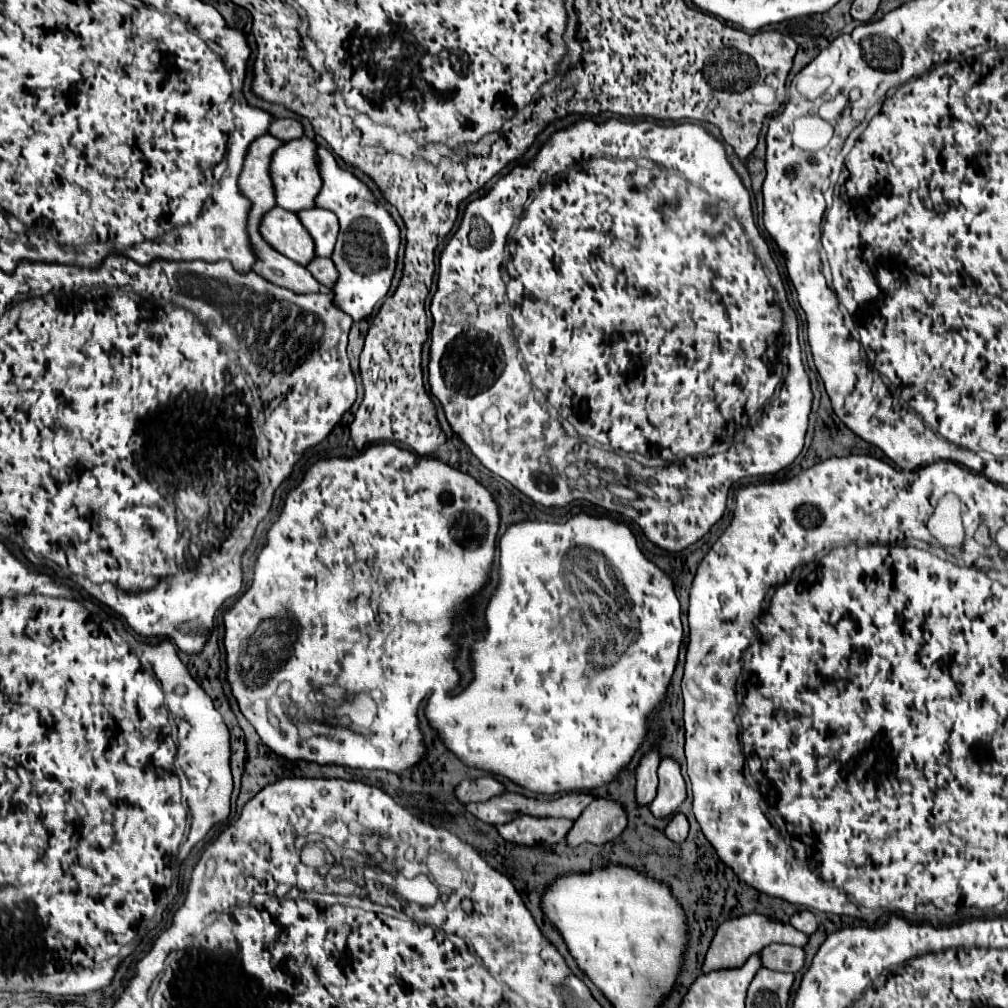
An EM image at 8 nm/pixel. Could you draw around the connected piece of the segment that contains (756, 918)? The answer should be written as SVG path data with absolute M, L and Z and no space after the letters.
M756 913L754 915L742 915L742 917L736 917L736 919L724 921L716 929L716 935L714 935L714 939L712 939L710 947L708 947L706 957L704 957L702 973L742 967L750 955L762 951L770 943L784 943L784 945L802 947L802 945L806 945L806 941L808 941L808 935L792 929L790 923L780 923L780 921L774 921L774 919L764 917L764 915L756 915Z

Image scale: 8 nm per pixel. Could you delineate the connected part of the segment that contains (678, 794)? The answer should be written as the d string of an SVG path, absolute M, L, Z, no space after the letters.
M664 757L660 761L658 779L660 779L658 795L650 803L648 809L654 817L660 819L660 817L674 815L678 811L678 807L686 799L686 783L684 783L684 777L680 773L680 765L670 757Z

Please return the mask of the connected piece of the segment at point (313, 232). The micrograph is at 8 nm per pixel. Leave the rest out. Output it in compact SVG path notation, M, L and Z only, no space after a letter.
M320 207L298 211L296 215L300 217L302 225L310 233L310 237L314 239L314 253L318 257L330 257L336 237L338 237L338 229L340 229L336 215L328 209L320 209Z

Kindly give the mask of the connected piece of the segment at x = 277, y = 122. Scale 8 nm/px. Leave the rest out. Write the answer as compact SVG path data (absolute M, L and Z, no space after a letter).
M274 119L268 133L280 141L290 141L294 137L302 137L302 125L296 119Z

